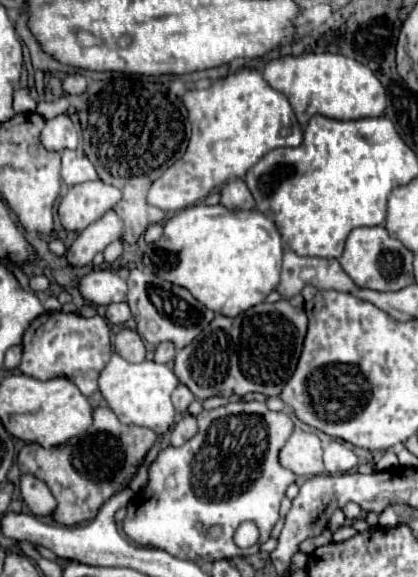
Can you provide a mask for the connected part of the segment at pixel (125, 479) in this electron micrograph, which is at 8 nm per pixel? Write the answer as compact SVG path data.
M96 407L92 411L92 417L92 425L84 433L80 433L78 443L64 443L50 449L28 443L20 449L16 459L20 473L32 473L50 487L52 495L58 501L54 519L68 527L94 519L98 509L114 493L122 491L130 483L148 449L156 441L156 433L152 429L120 423L110 407Z

